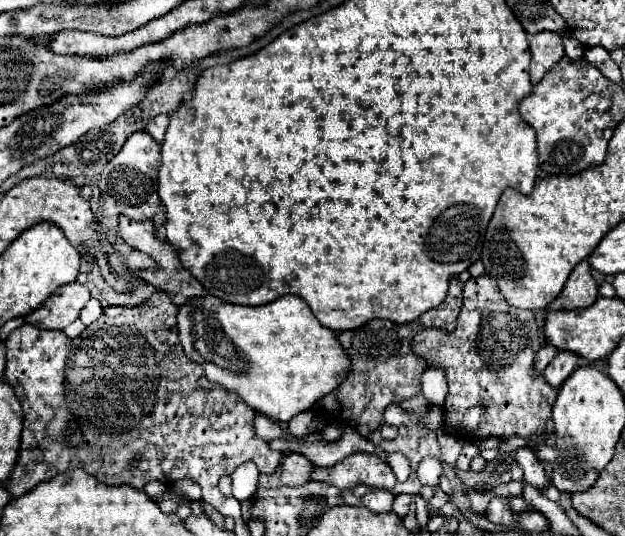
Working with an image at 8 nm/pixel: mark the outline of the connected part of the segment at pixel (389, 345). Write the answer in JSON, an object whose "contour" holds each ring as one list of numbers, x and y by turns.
{"contour":[[453,277,449,283,449,293,443,301,443,305,437,305,435,309,423,313,421,319,413,323,393,323,387,319,373,319,367,325,351,331,341,331,337,335,343,351,347,353,351,361,351,369,345,377,345,381,331,391,325,399,317,401,317,407,329,413,329,407,333,407,333,417,339,415,339,419,347,421,347,425,355,425,355,429,363,435,369,437,375,429,381,427,383,423,383,411,389,403,401,403,403,399,415,397,421,391,421,375,427,369,427,363,411,353,409,345,415,337,417,331,425,327,439,327,439,329,455,329,455,321,461,309,461,293,463,293,463,283]]}

